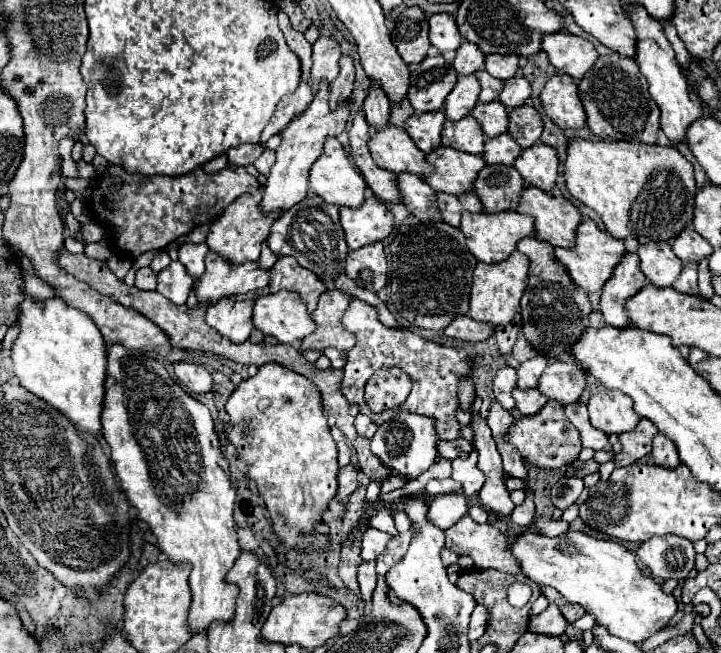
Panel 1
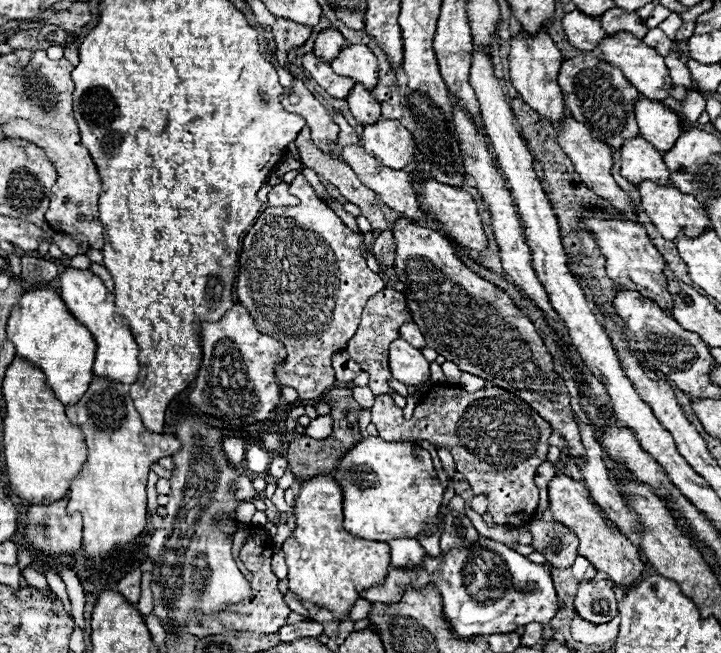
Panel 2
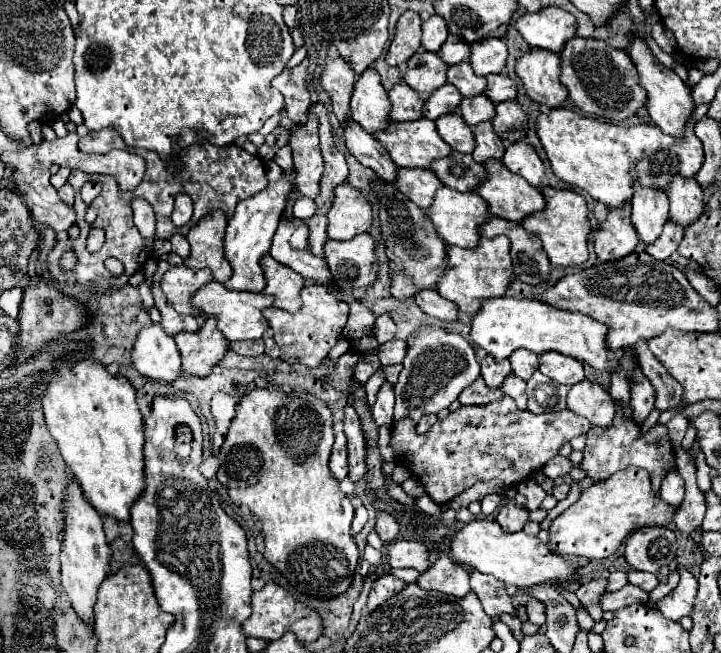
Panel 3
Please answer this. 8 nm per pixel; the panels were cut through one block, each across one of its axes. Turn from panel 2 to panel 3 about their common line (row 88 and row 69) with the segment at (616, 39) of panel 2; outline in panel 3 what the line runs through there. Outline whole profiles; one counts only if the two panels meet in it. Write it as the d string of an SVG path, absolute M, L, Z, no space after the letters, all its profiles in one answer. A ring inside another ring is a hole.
M640 38L632 40L630 56L632 56L634 66L638 68L640 86L644 86L648 92L648 106L646 108L648 108L650 118L654 120L654 124L658 128L662 128L664 134L668 134L672 138L684 138L684 128L686 128L686 124L696 108L694 98L692 98L692 88L688 84L684 84L676 72L672 72L670 68L656 62L654 54L648 50L648 46Z

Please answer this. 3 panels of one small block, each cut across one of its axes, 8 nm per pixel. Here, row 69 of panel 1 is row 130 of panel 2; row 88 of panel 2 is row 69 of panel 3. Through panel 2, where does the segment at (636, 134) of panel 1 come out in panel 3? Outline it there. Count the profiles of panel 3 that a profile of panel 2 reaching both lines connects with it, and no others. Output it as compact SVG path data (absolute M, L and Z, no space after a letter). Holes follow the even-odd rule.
M576 36L560 52L560 60L560 80L568 88L574 106L584 114L618 122L636 116L646 106L646 92L642 90L642 86L638 86L638 72L634 70L626 52L614 50L602 40Z

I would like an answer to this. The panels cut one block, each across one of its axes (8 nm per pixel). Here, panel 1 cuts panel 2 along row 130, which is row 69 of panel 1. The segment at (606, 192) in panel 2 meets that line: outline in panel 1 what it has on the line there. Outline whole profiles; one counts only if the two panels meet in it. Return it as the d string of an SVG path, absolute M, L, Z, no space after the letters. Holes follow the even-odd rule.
M570 32L546 34L542 48L548 54L550 64L574 80L582 80L598 60L596 48L588 40L582 40Z

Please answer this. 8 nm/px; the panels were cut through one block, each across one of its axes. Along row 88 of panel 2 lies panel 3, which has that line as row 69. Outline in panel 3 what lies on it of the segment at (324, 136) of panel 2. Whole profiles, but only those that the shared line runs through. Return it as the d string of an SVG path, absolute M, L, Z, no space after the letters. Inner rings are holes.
M304 58L304 62L292 70L284 70L280 76L272 80L272 86L278 88L286 100L284 112L286 116L296 124L306 124L308 120L308 108L310 108L310 90L306 84L308 78L308 64L310 60Z

